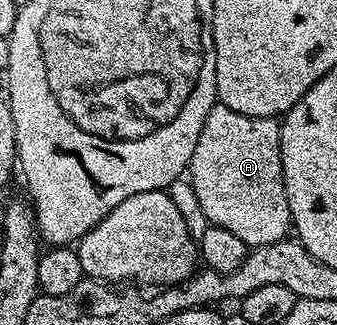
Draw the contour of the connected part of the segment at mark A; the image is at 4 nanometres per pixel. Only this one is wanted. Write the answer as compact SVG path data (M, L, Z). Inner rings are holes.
M221 104L213 106L204 120L204 128L200 128L200 140L196 140L196 152L192 152L188 167L189 178L194 198L207 218L205 221L212 226L228 228L228 232L244 240L247 248L276 244L291 233L288 196L282 175L282 127L278 118L244 116Z

